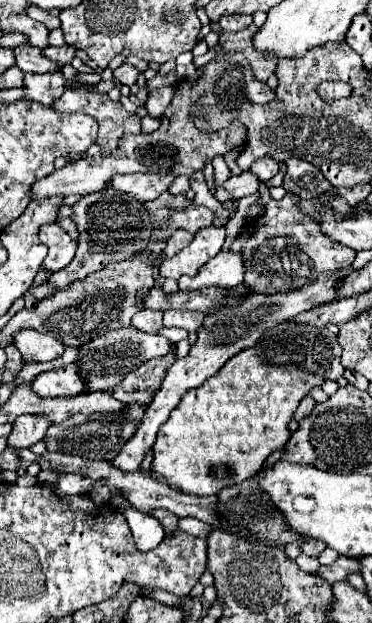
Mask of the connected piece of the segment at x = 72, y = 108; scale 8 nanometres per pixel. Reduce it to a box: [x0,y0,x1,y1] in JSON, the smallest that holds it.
[52,88,142,156]

